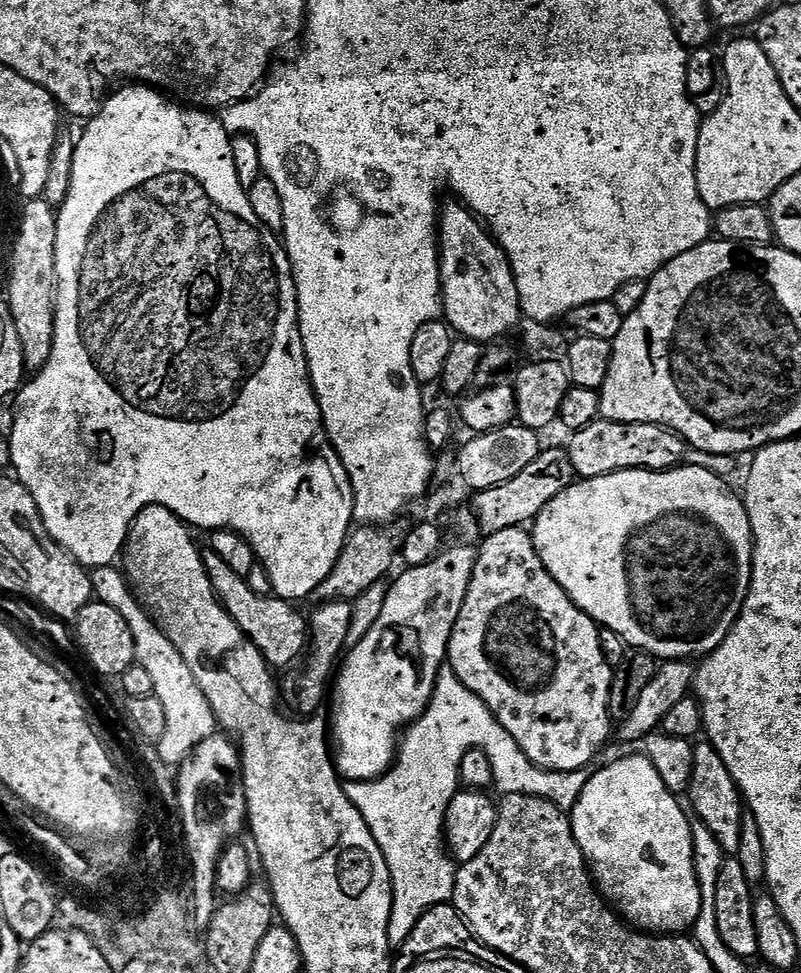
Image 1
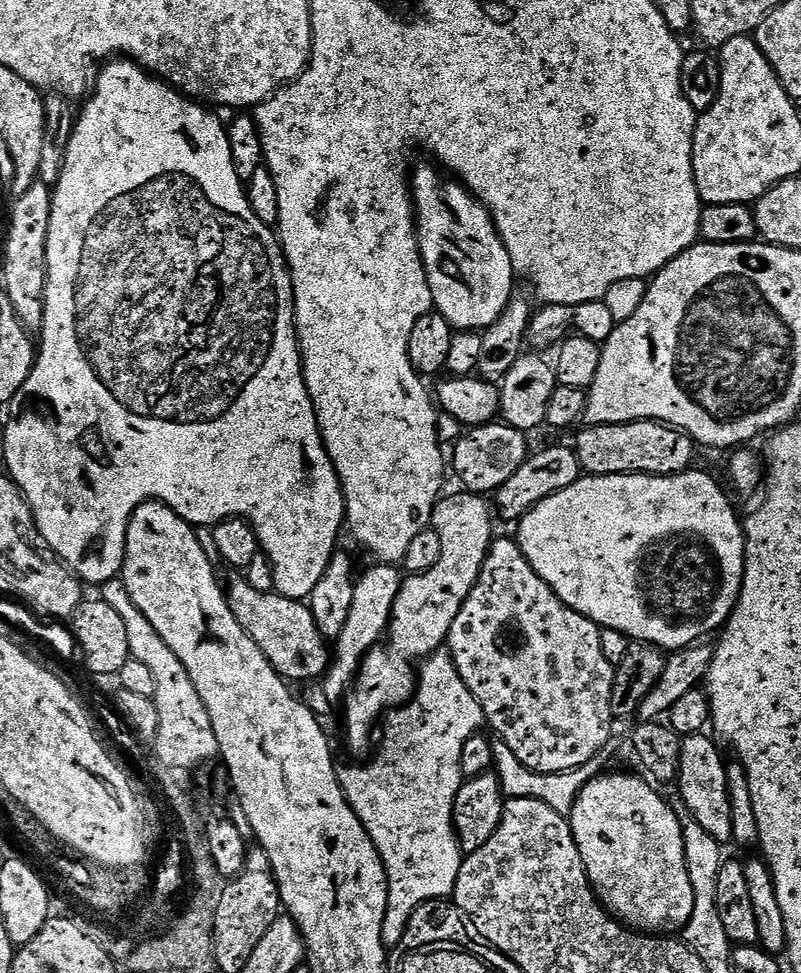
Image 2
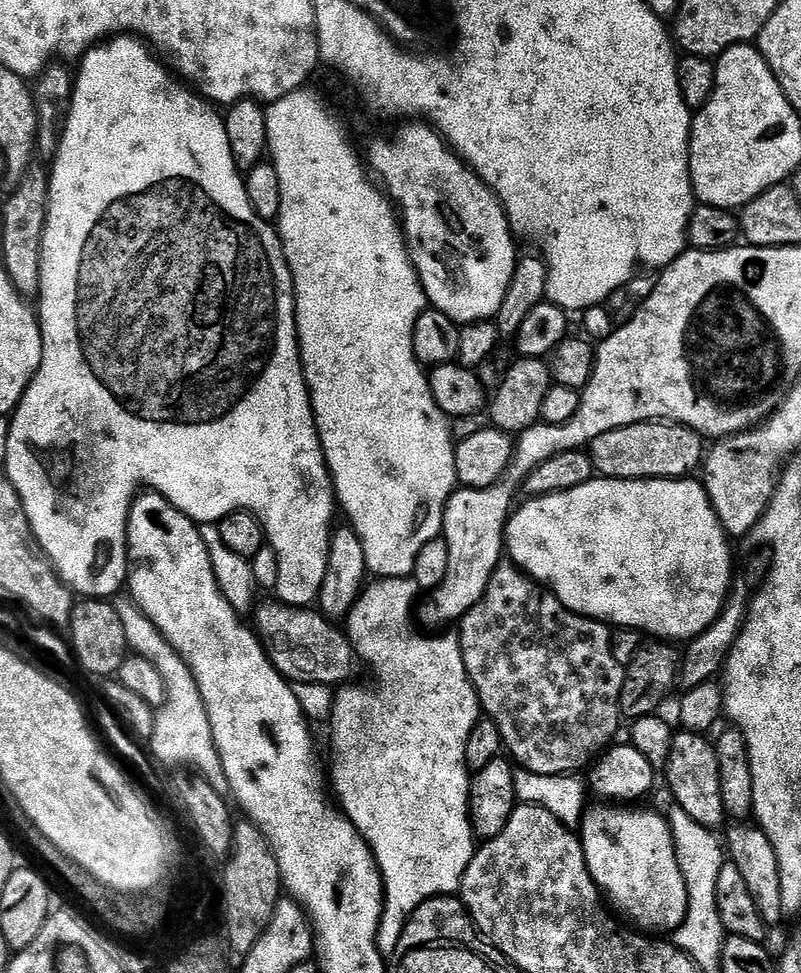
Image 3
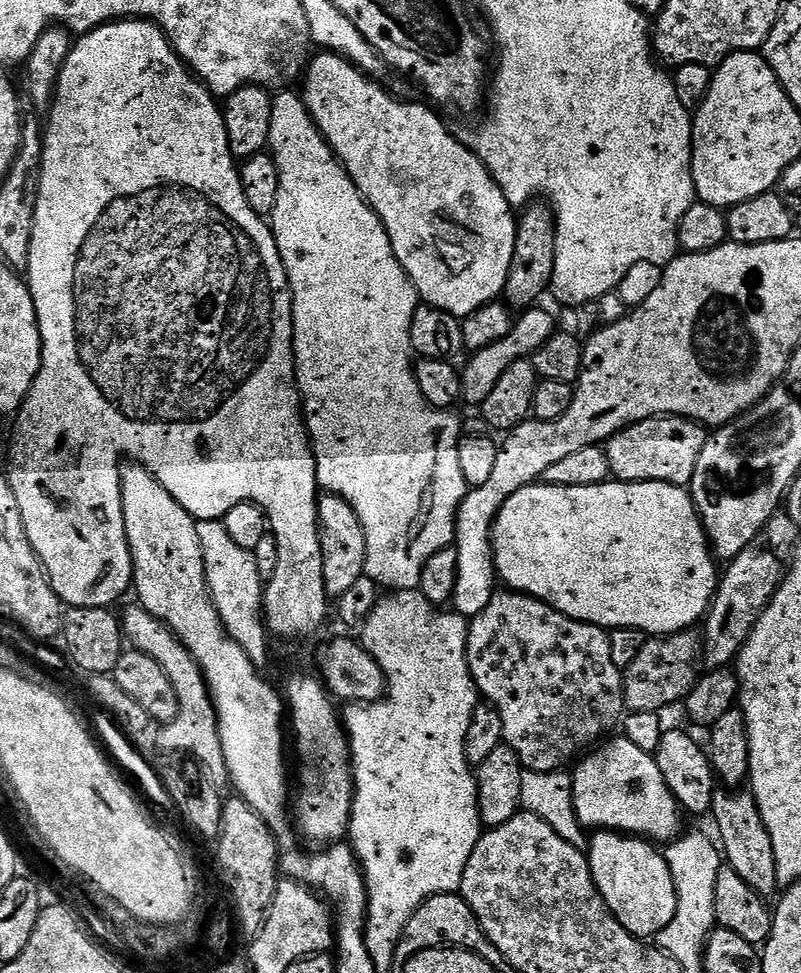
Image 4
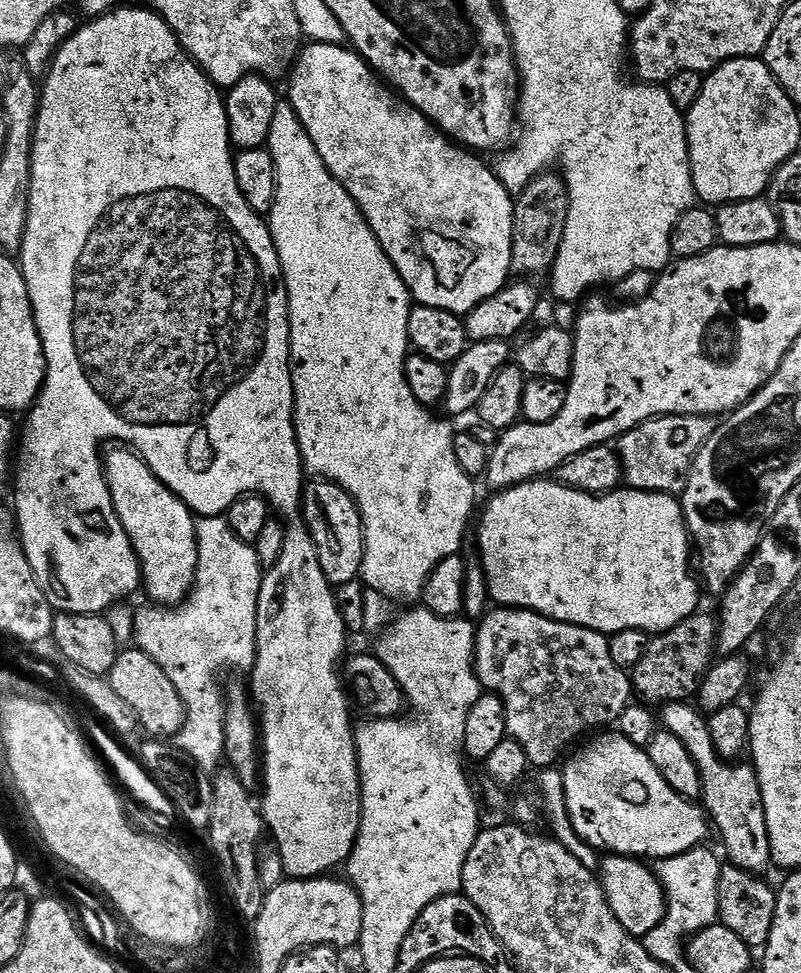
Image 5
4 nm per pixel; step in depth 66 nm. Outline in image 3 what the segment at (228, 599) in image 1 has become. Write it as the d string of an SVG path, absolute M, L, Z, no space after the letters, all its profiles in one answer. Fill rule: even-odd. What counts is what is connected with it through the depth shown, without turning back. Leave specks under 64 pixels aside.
M271 598L265 604L257 603L255 631L264 645L268 661L280 671L280 675L293 685L349 683L352 671L358 665L356 651L347 635L340 632L335 623L329 622L319 611L311 607L294 608L291 604L281 604L279 599ZM260 604L260 605L259 605ZM313 610L313 612L311 612Z

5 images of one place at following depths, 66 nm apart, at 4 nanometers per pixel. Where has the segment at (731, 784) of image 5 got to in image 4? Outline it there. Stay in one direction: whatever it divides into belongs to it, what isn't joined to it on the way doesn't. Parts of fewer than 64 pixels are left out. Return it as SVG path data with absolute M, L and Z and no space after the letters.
M720 790L712 799L711 819L716 819L720 827L718 844L722 849L723 859L727 867L737 872L746 884L759 896L772 898L777 895L778 870L774 862L774 846L772 845L772 833L766 830L762 822L762 814L756 805L756 799L748 790Z

